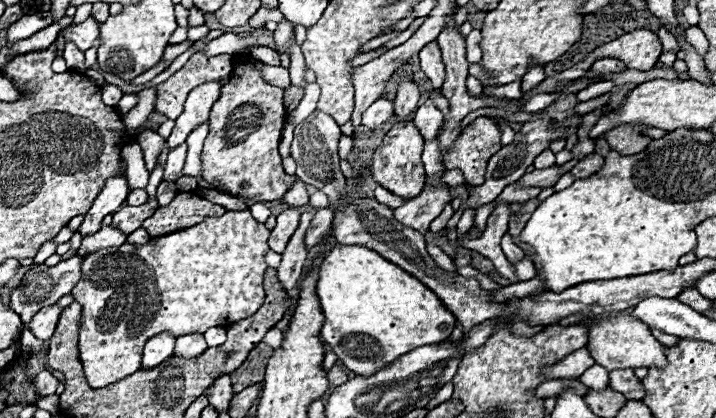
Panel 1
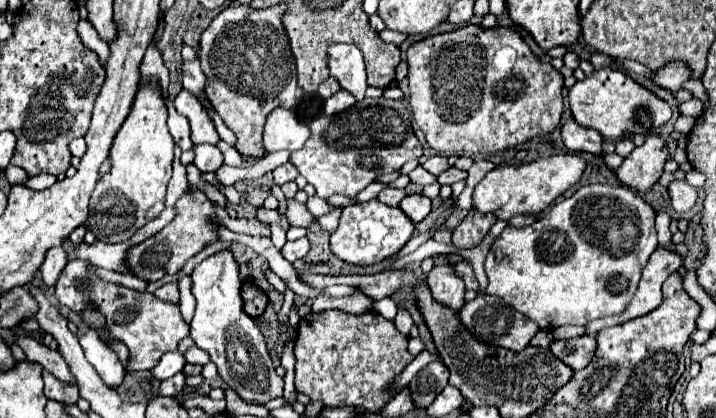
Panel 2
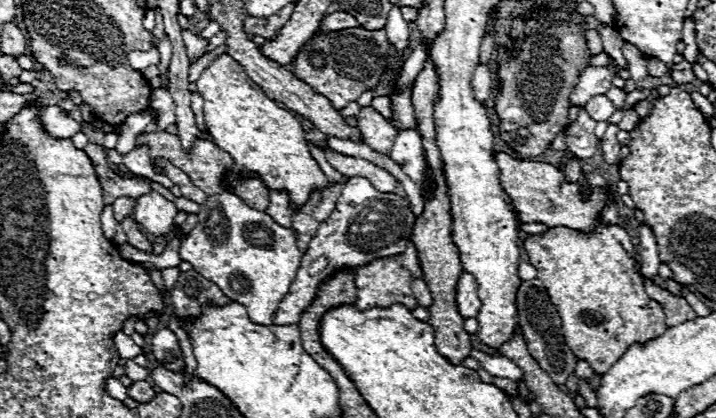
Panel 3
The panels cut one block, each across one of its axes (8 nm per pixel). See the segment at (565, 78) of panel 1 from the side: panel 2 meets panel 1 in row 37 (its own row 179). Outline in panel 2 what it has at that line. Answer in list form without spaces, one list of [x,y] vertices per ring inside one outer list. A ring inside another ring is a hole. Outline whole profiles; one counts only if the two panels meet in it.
[[[650,134],[642,146],[636,146],[630,156],[626,156],[616,174],[624,184],[636,188],[638,192],[646,192],[658,182],[668,154],[668,140],[660,134]]]

